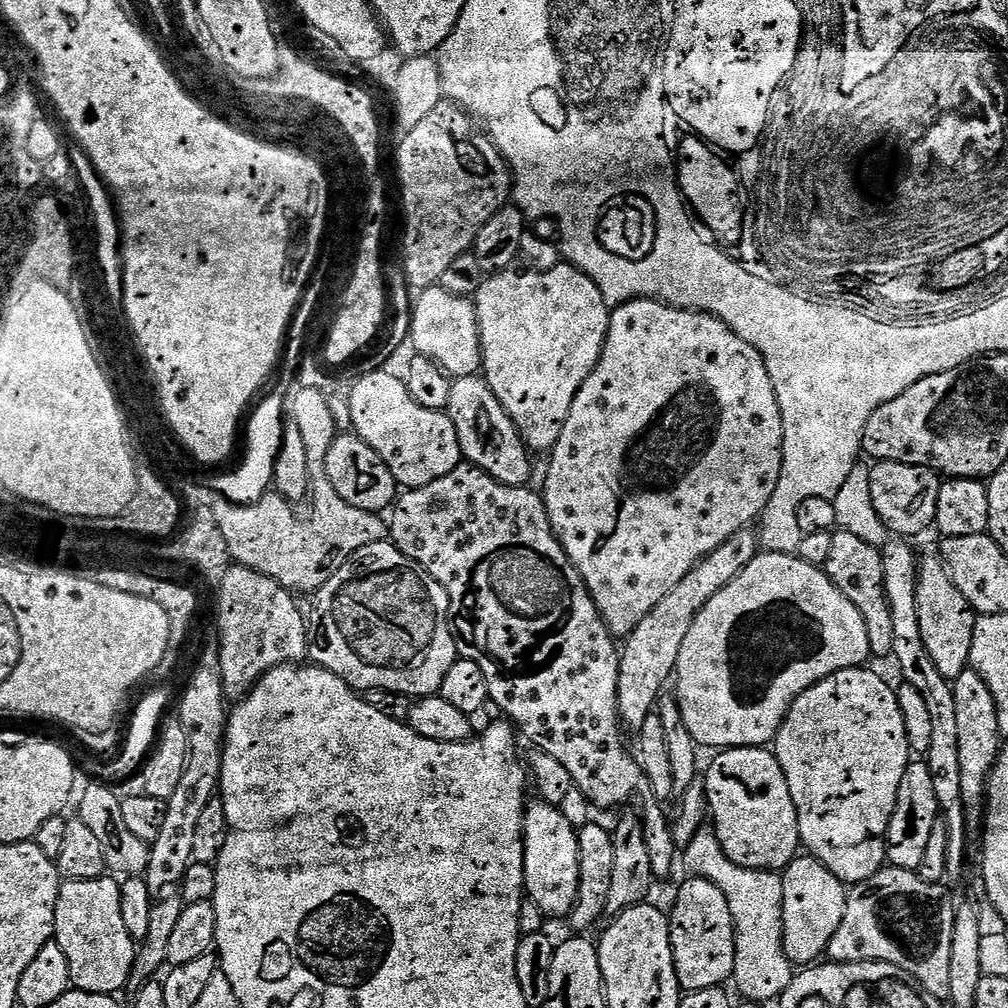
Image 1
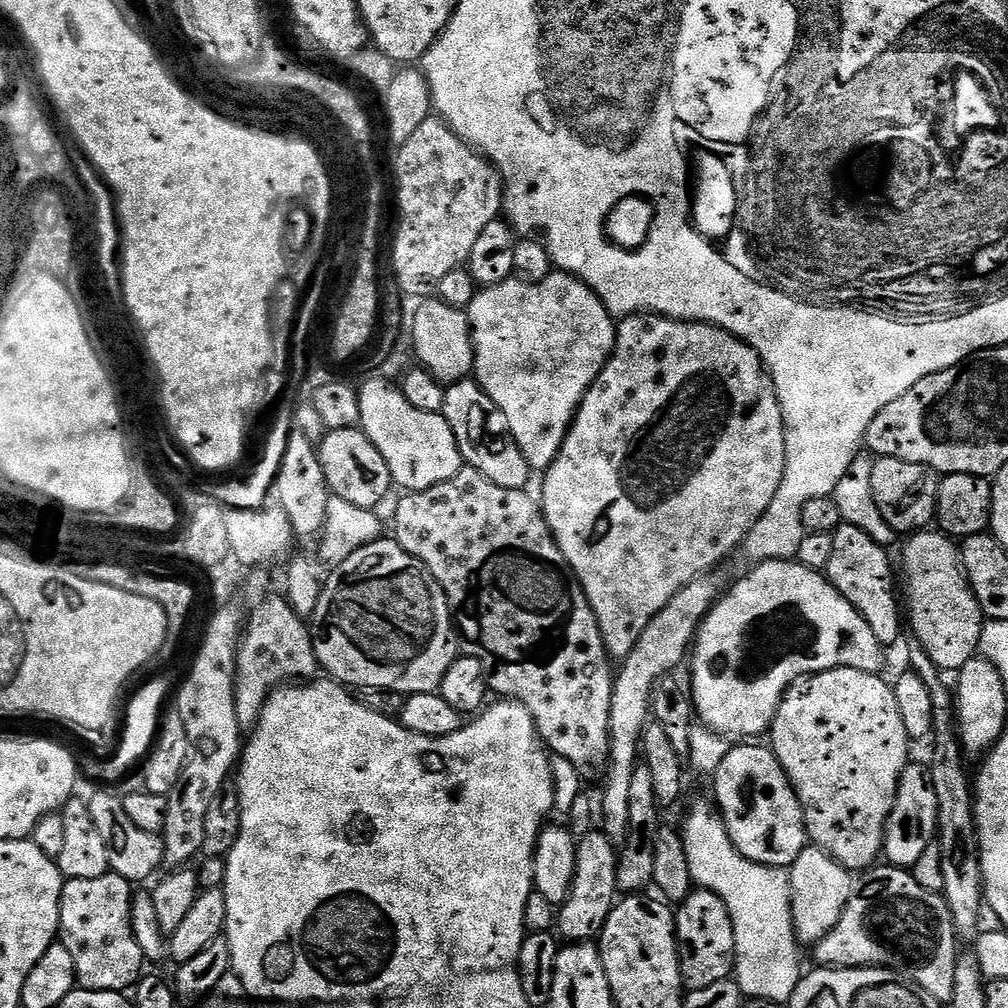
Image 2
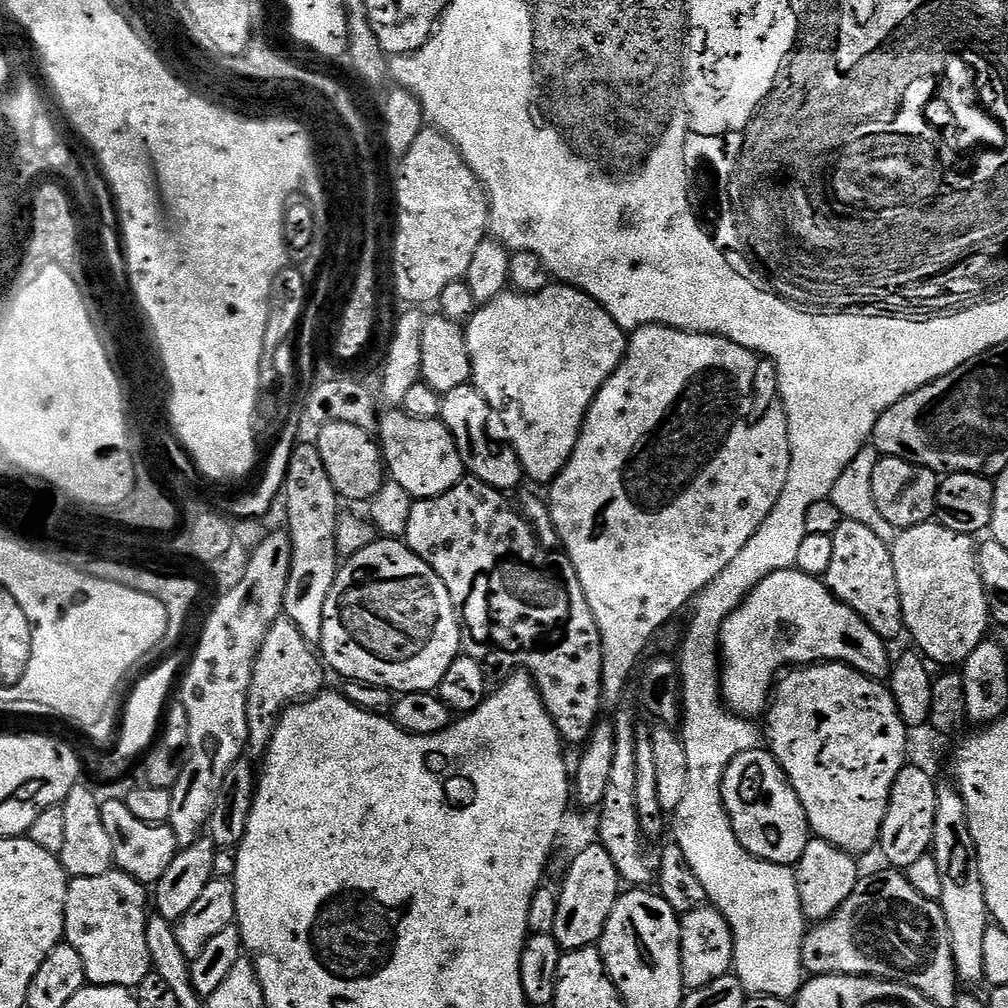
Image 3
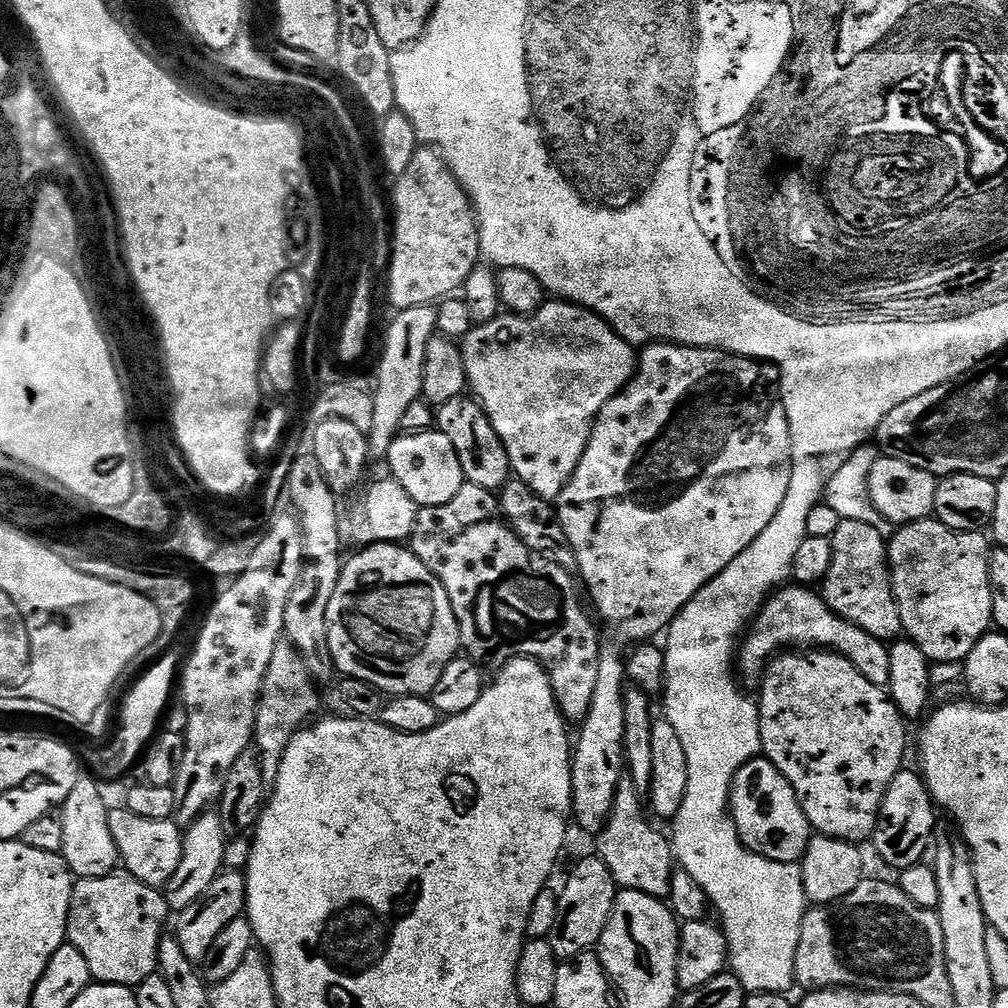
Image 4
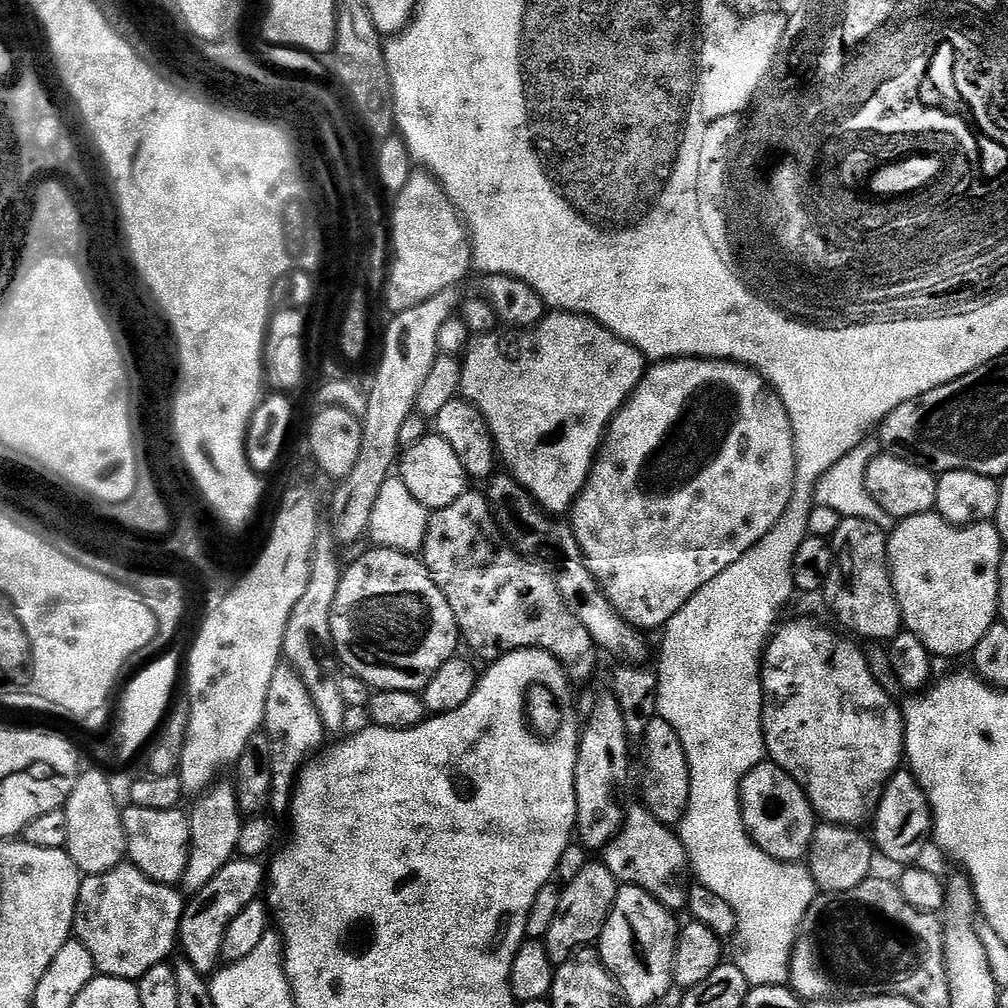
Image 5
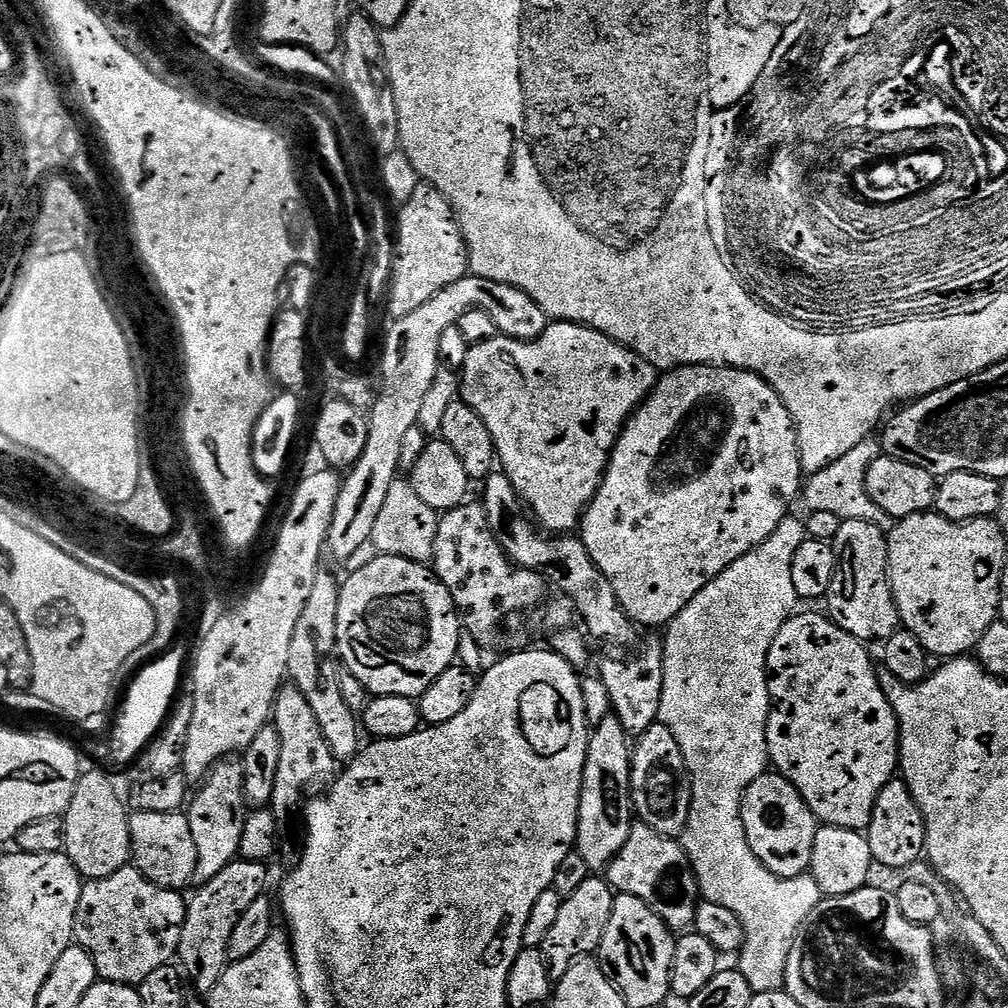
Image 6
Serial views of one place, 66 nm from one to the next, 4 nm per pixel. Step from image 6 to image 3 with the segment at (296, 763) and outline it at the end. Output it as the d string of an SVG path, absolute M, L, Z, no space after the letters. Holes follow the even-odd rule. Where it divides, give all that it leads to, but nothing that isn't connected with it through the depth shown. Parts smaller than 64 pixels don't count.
M287 618L278 619L272 623L264 643L267 647L258 650L252 667L246 702L246 722L248 723L246 748L249 753L257 752L257 754L268 751L268 743L276 729L276 722L286 708L320 695L325 687L324 672L326 673L325 665L317 649L306 642L303 634L294 626L294 622L290 622Z

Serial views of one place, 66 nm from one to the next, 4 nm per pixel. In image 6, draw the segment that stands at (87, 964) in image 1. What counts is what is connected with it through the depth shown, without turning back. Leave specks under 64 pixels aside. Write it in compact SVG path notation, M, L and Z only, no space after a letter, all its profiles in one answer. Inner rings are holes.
M129 866L110 874L106 878L87 881L80 889L78 910L74 914L75 943L85 948L94 958L97 977L109 984L138 986L158 966L173 963L180 947L180 935L188 909L185 897L171 888L160 888L150 882L136 869Z

